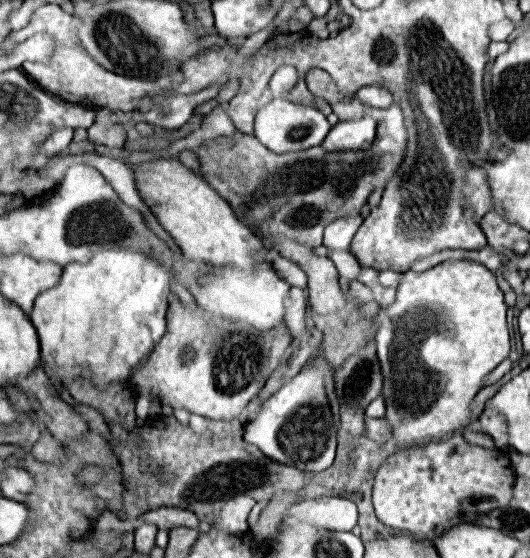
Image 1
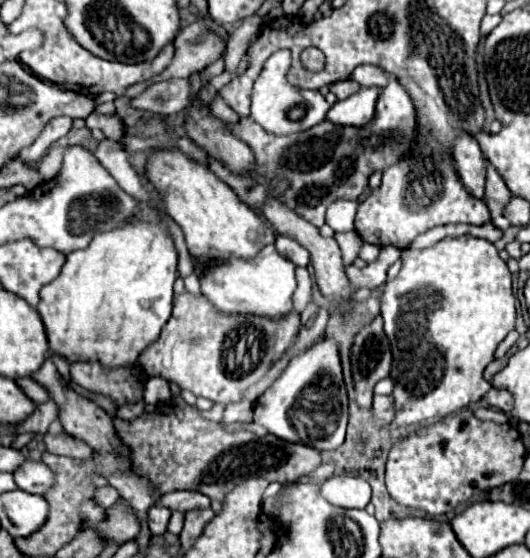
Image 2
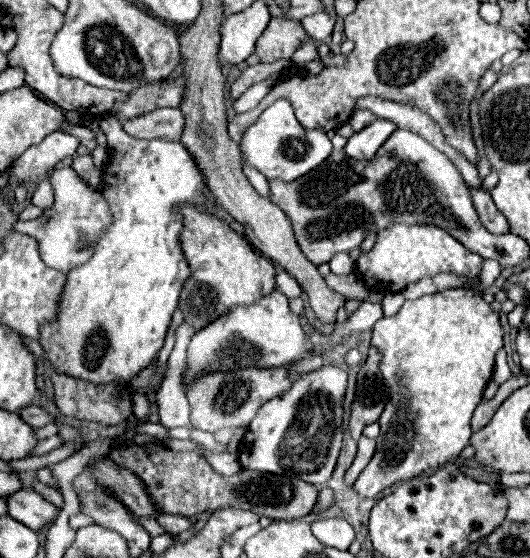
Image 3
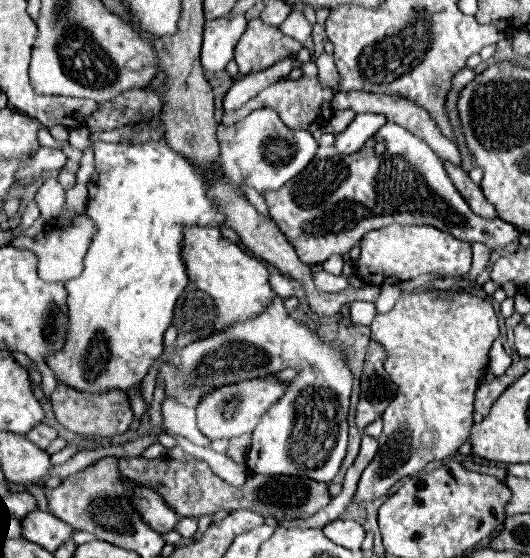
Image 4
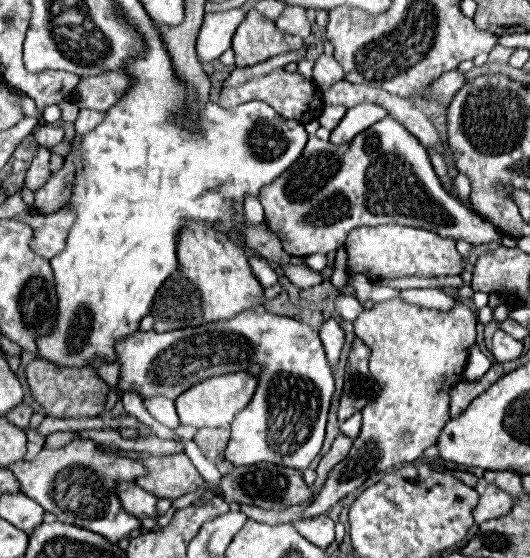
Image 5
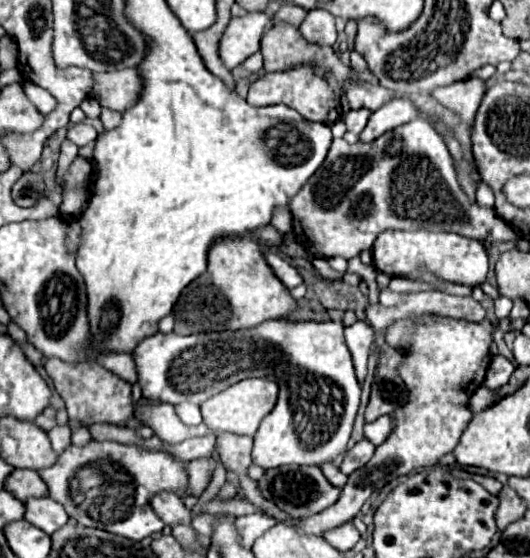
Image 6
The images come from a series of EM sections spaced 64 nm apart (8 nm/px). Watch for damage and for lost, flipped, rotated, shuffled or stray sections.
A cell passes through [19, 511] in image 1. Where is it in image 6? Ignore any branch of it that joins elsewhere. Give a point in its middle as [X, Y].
[31, 546]

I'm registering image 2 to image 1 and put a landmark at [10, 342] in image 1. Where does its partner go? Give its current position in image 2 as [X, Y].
[16, 334]

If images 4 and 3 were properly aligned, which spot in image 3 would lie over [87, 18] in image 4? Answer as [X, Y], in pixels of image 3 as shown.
[109, 4]

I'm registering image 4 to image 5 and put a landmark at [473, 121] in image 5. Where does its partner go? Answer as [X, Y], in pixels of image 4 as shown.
[480, 118]

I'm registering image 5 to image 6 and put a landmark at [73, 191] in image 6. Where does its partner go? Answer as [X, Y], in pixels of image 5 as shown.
[48, 190]

